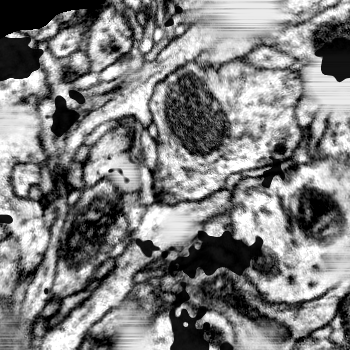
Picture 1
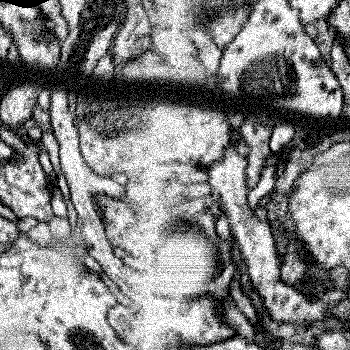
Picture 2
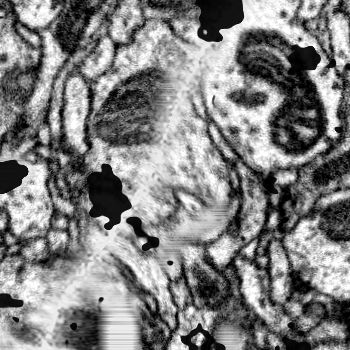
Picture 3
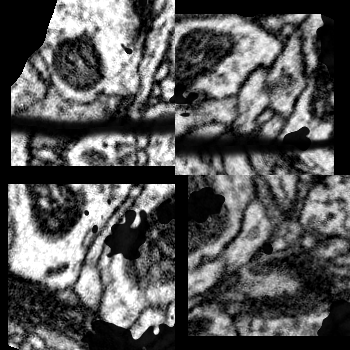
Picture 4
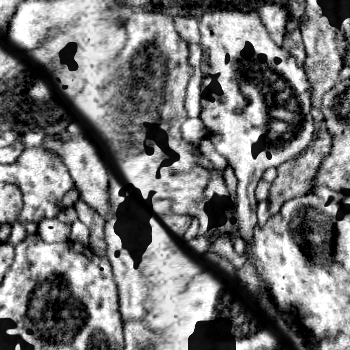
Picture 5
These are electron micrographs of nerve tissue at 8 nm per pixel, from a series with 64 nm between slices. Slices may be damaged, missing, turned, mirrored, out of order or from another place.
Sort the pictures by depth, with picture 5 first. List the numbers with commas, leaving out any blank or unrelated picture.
5, 4, 3, 2, 1

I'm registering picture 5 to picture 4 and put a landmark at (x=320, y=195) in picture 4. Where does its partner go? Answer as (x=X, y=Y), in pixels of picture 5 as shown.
(x=57, y=187)

